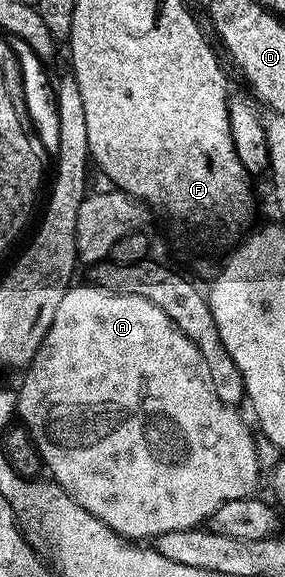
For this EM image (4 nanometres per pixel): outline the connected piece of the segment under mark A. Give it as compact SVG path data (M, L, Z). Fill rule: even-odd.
M93 283L78 284L71 284L64 299L60 299L60 307L56 307L52 327L48 327L36 355L26 366L26 378L23 379L22 386L17 386L16 389L17 416L20 421L22 417L31 439L38 444L38 453L42 456L43 463L50 468L49 476L54 484L59 485L72 499L76 499L76 503L80 503L84 511L96 515L98 521L103 521L108 527L112 527L114 533L127 539L156 539L159 534L167 531L201 526L214 514L216 507L232 499L251 496L255 492L254 484L258 481L258 473L260 474L259 442L254 441L245 419L238 414L239 410L233 405L225 405L216 395L210 378L210 365L196 343L192 343L192 339L188 339L188 335L184 335L180 327L176 327L176 323L172 323L172 319L168 319L168 315L164 315L160 307L156 307L156 303L135 293L103 289Z

